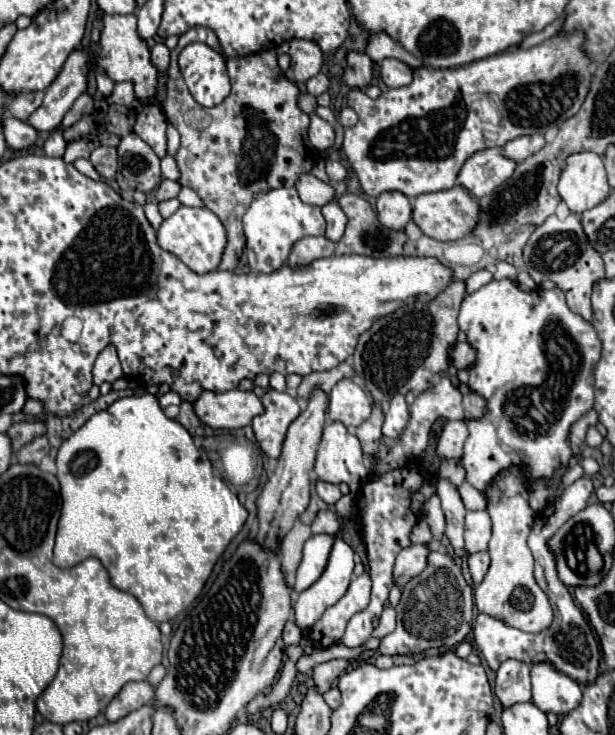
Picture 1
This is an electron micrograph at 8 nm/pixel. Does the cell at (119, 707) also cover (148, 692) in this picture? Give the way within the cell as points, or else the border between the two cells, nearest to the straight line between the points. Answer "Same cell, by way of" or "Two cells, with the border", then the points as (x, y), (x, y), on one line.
Same cell, by way of (135, 691)

